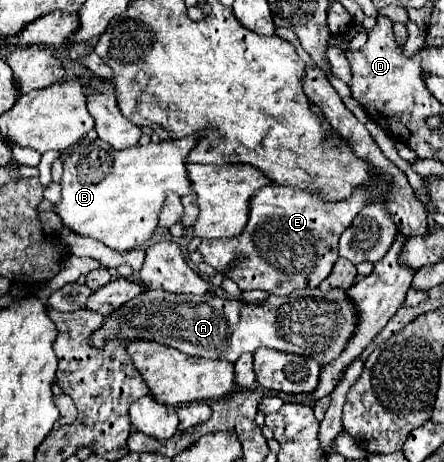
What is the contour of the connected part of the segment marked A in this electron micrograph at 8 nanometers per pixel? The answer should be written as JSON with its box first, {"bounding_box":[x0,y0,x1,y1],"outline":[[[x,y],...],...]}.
{"bounding_box":[90,288,358,366],"outline":[[[320,288],[296,290],[282,296],[280,304],[270,304],[270,298],[248,304],[242,300],[228,300],[216,292],[206,292],[204,302],[196,306],[190,306],[188,298],[180,294],[146,290],[116,312],[104,316],[102,326],[90,334],[90,346],[104,348],[108,340],[118,340],[122,344],[154,340],[188,356],[228,362],[236,362],[244,352],[254,354],[258,348],[272,348],[278,352],[308,356],[318,360],[320,366],[326,366],[346,350],[356,328],[358,310],[342,288],[332,288],[326,296]]]}

